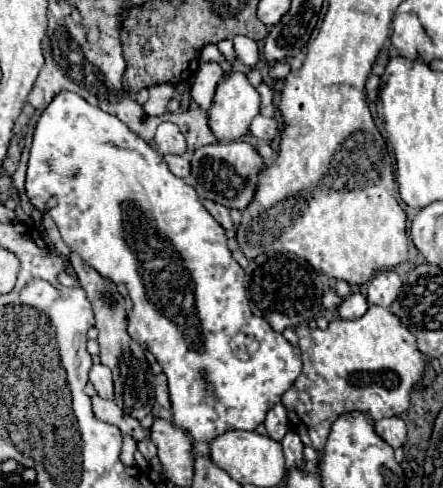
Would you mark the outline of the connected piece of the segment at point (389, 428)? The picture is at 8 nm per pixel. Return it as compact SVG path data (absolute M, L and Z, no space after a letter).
M387 417L387 419L379 419L375 421L375 433L387 441L391 447L401 447L405 443L405 435L407 435L407 427L399 417Z

